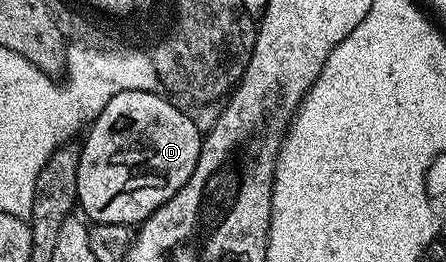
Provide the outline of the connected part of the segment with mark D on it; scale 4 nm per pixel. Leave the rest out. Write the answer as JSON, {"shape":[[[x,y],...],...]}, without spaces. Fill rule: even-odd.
{"shape":[[[127,90],[125,93],[115,94],[115,96],[103,106],[102,112],[88,125],[87,131],[89,130],[89,133],[86,134],[85,141],[79,144],[80,156],[78,158],[76,203],[79,205],[79,208],[82,208],[80,211],[84,213],[92,223],[119,223],[128,226],[140,225],[141,221],[147,219],[156,208],[163,206],[163,202],[167,202],[172,198],[187,182],[187,178],[191,178],[191,174],[195,170],[197,159],[201,153],[201,141],[203,139],[202,129],[197,129],[196,122],[193,121],[183,109],[176,108],[171,101],[164,100],[161,95],[162,93],[160,91],[144,92],[143,90]]]}

